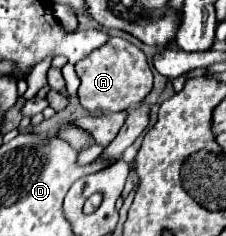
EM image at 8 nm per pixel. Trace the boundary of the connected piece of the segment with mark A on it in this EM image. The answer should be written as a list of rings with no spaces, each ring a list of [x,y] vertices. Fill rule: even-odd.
[[[110,37],[102,47],[94,49],[74,67],[80,77],[78,89],[80,105],[92,113],[94,111],[116,113],[138,107],[144,101],[144,97],[152,91],[152,71],[148,67],[146,55],[136,45],[122,37]]]

